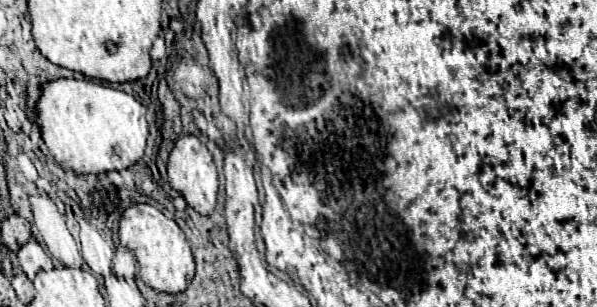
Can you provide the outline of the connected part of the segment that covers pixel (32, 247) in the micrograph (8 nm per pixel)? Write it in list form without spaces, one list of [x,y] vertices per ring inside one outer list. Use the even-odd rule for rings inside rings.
[[[31,238],[25,246],[19,248],[17,262],[29,280],[35,280],[35,274],[39,270],[51,270],[53,268],[49,254],[41,248],[41,244],[35,238]]]

